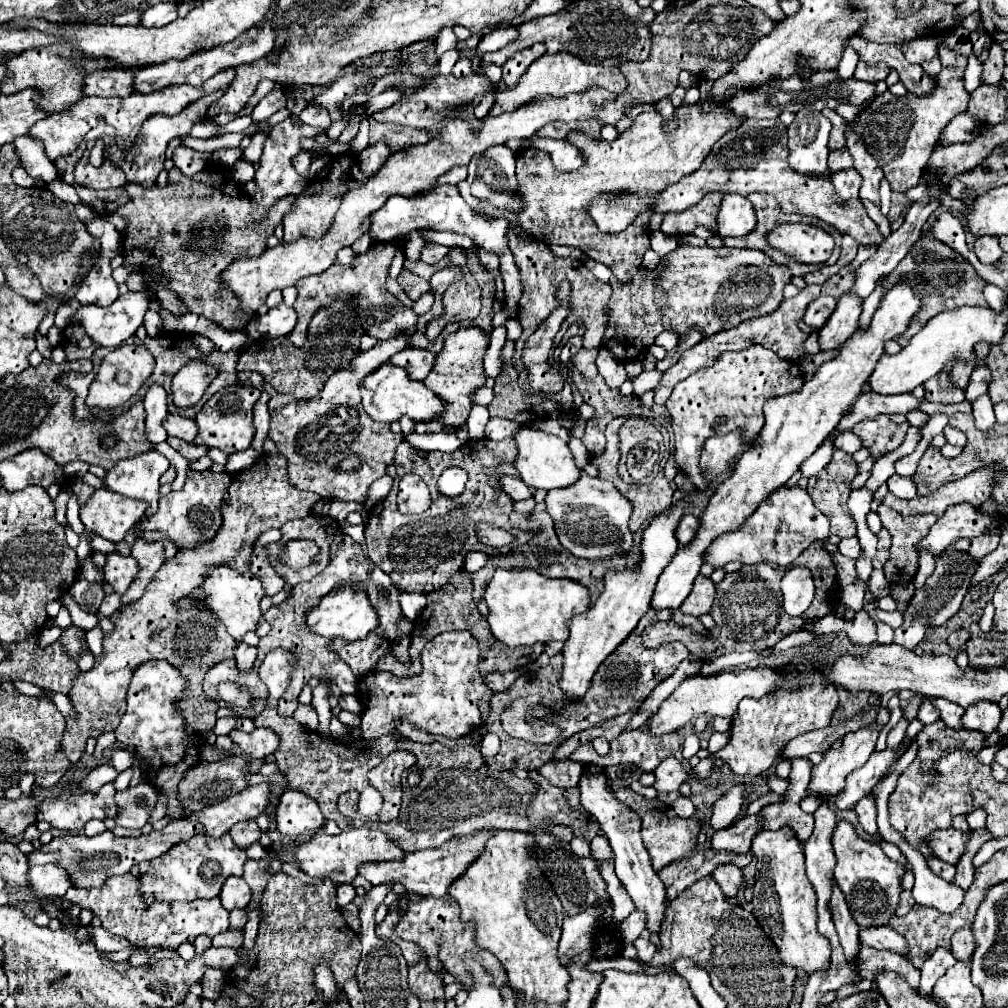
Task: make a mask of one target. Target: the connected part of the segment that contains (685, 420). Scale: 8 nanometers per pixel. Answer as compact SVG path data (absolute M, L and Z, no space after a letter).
M754 346L754 348L746 348L742 352L726 352L722 354L720 360L716 360L714 366L704 368L700 372L694 372L692 376L688 376L684 382L678 382L666 402L666 408L672 414L672 430L674 430L674 438L676 438L676 450L674 450L674 460L678 464L678 468L694 482L694 486L698 490L708 490L710 488L710 480L704 478L702 470L700 470L700 452L704 442L710 436L720 436L720 434L728 434L734 430L742 432L744 440L754 440L754 436L758 436L758 432L762 430L764 424L764 414L762 414L762 406L768 398L776 398L782 394L792 394L798 392L804 384L802 378L802 370L796 362L784 362L780 360L776 354L772 354L770 350L762 348L762 346Z

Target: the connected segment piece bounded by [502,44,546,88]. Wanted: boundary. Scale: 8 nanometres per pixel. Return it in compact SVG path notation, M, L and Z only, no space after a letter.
M534 44L530 48L524 48L522 52L516 52L510 60L506 60L506 64L502 66L502 82L508 88L514 88L518 84L518 78L528 70L528 66L538 60L542 54L546 52L544 44Z

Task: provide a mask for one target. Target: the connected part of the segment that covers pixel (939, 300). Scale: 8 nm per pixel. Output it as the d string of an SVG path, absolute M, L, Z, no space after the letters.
M920 238L914 244L914 248L906 256L906 260L902 260L902 264L898 264L898 270L894 270L890 276L886 276L884 292L888 292L898 282L910 282L912 290L924 300L924 306L920 306L920 310L910 320L908 330L894 338L900 346L906 346L910 336L914 336L914 332L918 332L918 328L922 328L938 312L954 310L960 306L988 306L988 302L982 294L986 280L976 274L976 270L972 268L972 264L966 258L962 258L956 250L952 250L950 246L946 246L944 242L940 242L936 238Z

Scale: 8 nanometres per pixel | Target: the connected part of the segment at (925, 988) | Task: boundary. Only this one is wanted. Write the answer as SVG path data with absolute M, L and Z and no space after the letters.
M938 948L938 950L934 952L934 956L930 956L930 960L926 960L926 964L924 964L922 970L920 970L922 978L920 978L918 994L920 994L922 998L926 998L926 1000L932 1000L932 988L934 988L936 980L938 980L940 976L944 976L946 970L948 970L950 966L954 966L954 964L956 964L956 958L952 956L952 952L946 950L946 948Z

